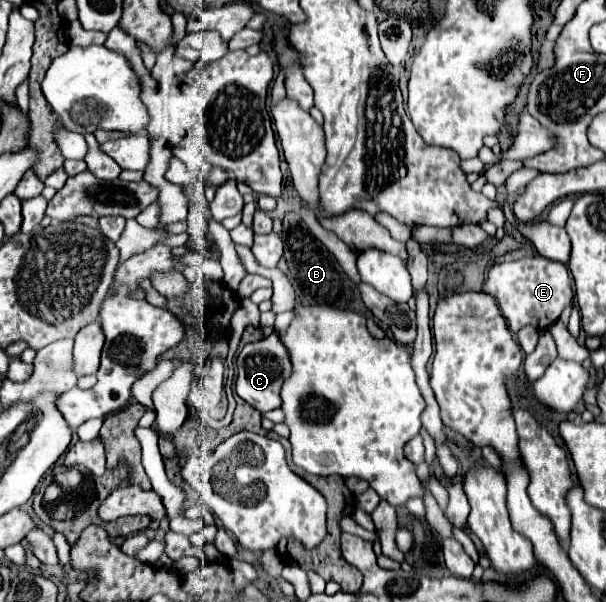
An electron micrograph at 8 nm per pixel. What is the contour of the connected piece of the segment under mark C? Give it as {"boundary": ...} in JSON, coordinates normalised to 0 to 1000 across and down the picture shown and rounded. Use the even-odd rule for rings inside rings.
{"boundary":[[[452,548],[446,558],[413,568],[406,571],[389,595],[389,654],[409,668],[413,674],[419,674],[422,681],[429,681],[432,688],[452,678],[465,674],[465,661],[462,661],[462,645],[469,638],[469,631],[475,631],[482,625],[482,601],[479,601],[479,585],[475,578],[465,571],[462,565],[462,551]]]}

